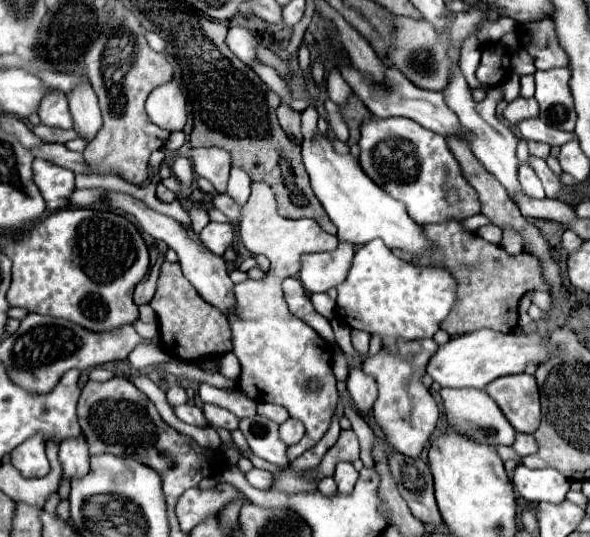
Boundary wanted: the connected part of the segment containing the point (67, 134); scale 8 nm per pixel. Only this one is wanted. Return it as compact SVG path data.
M43 123L33 125L33 133L43 141L51 141L51 143L67 143L79 137L79 133L73 129L55 129L55 127L45 127Z

